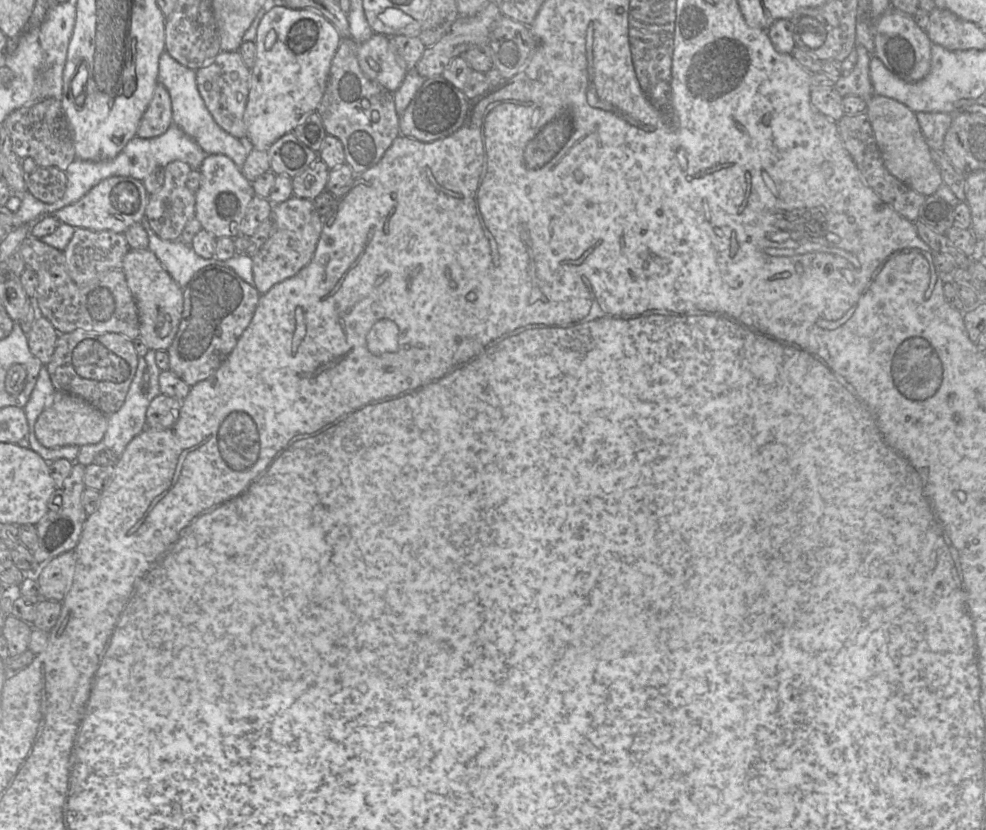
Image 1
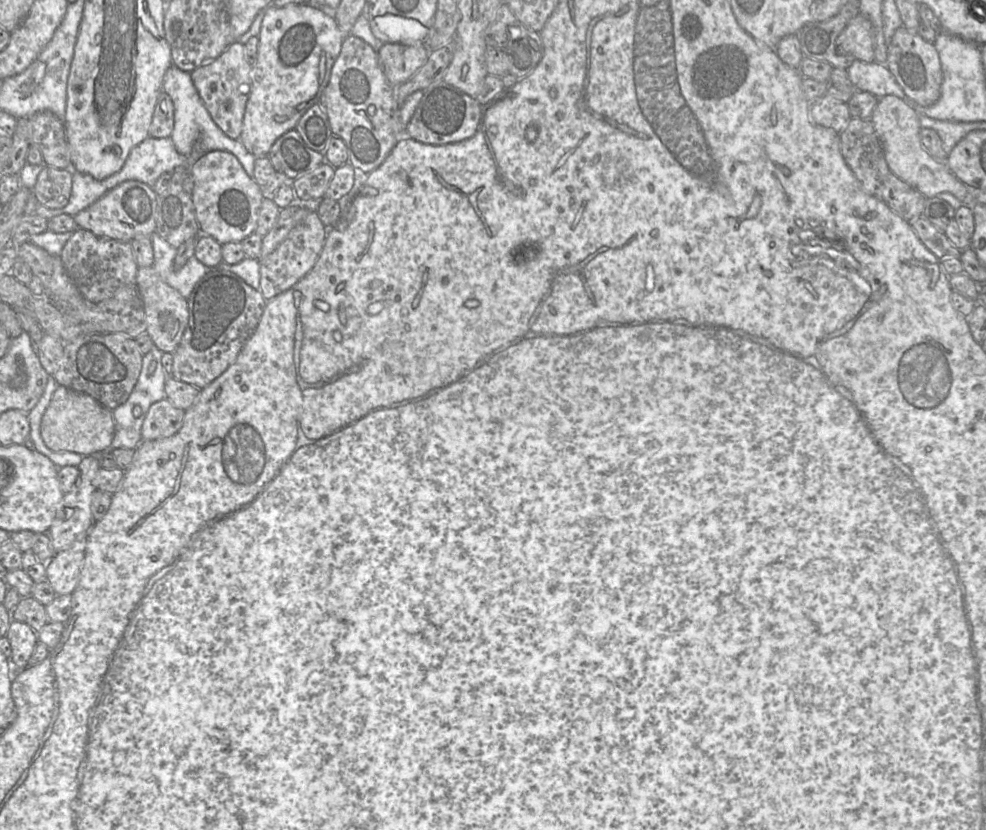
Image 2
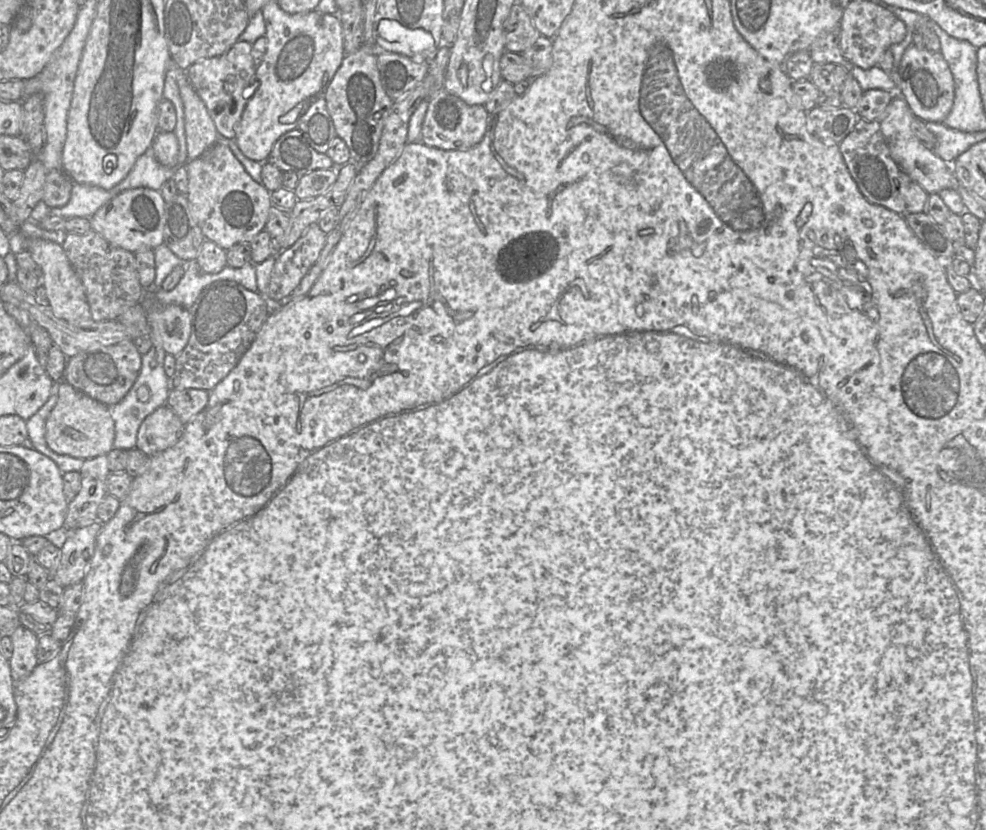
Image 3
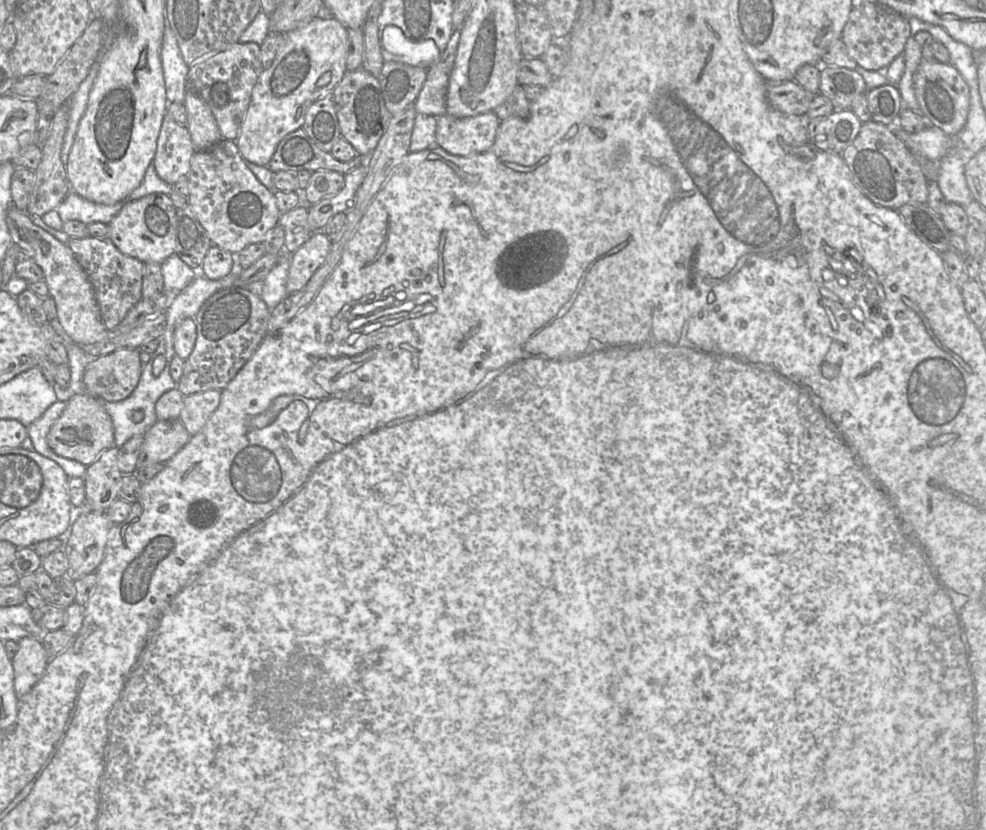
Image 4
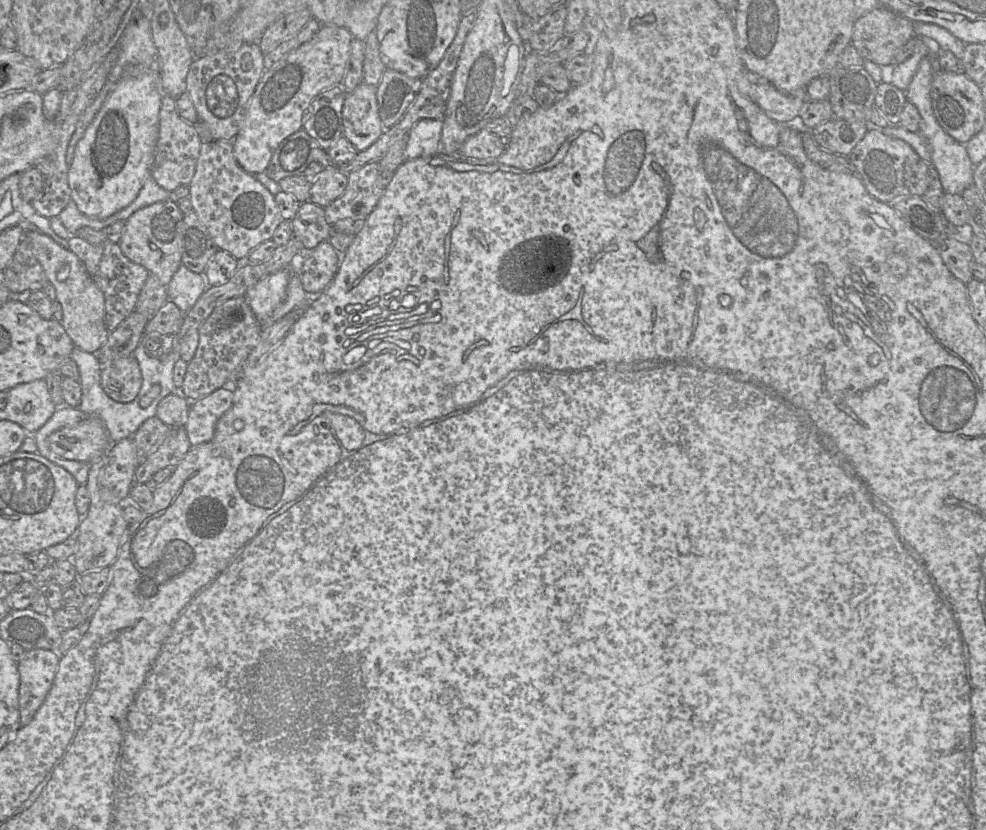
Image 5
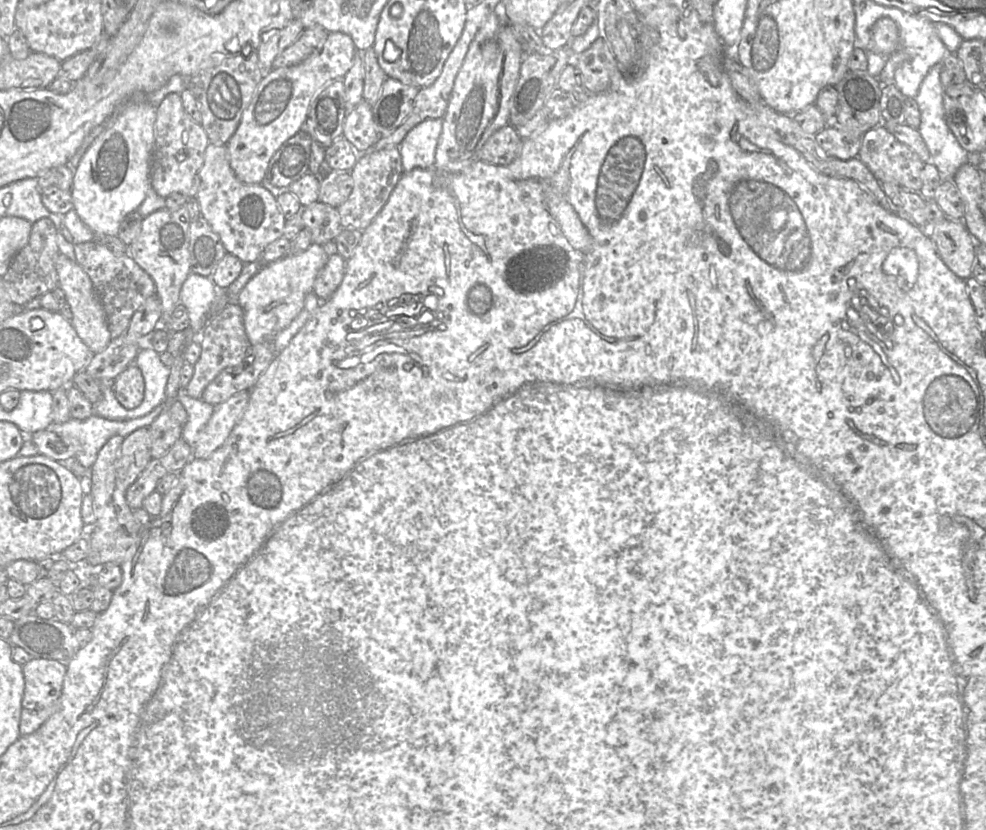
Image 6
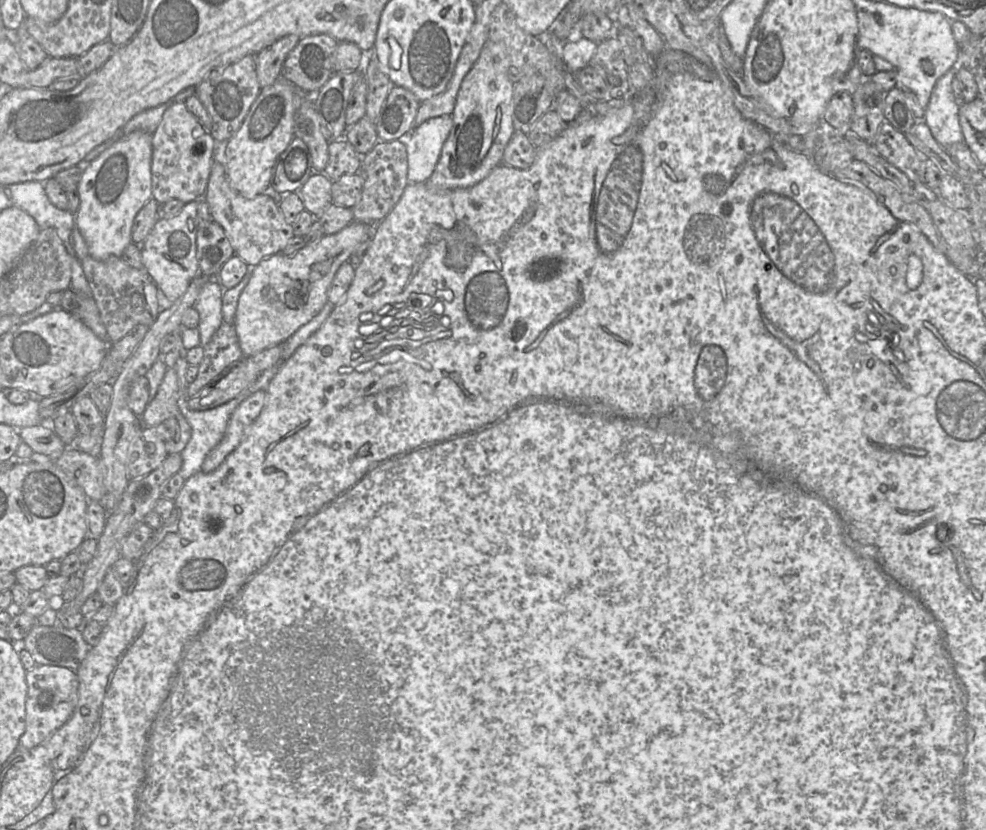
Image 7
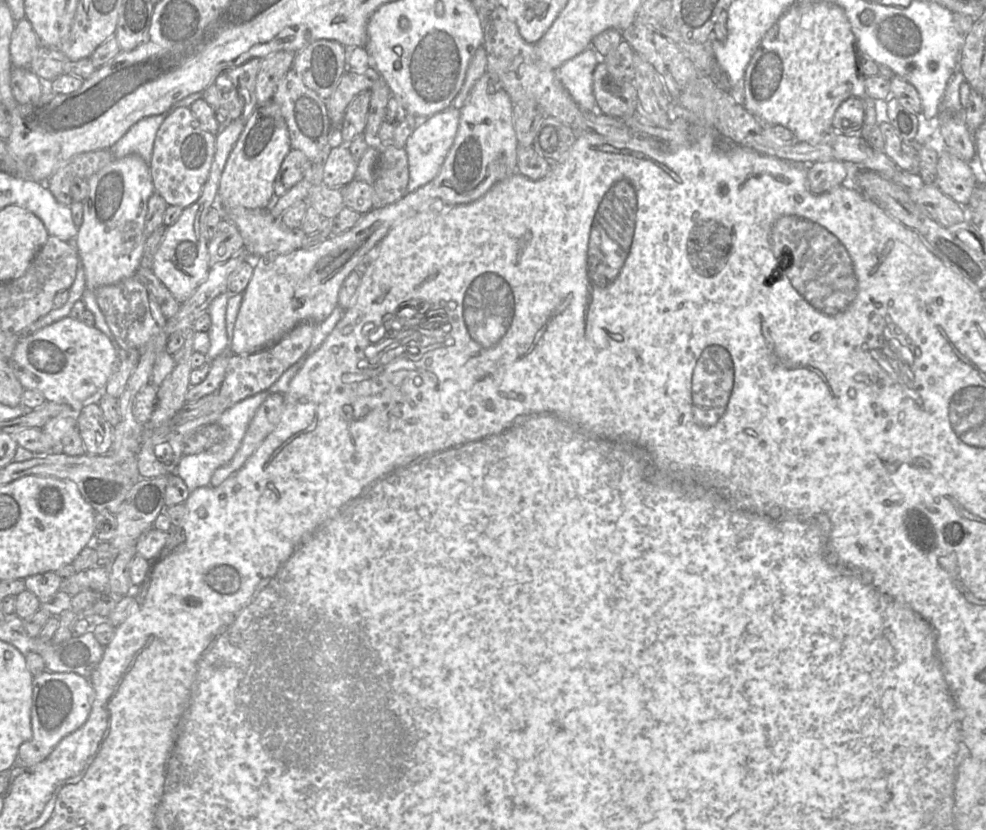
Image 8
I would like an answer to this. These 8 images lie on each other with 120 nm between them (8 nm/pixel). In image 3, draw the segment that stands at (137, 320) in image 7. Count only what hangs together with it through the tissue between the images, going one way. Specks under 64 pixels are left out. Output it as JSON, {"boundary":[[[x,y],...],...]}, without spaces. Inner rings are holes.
{"boundary":[[[92,229],[84,235],[68,233],[61,246],[82,281],[95,322],[115,320],[141,301],[145,289],[139,281],[134,253],[112,245]]]}

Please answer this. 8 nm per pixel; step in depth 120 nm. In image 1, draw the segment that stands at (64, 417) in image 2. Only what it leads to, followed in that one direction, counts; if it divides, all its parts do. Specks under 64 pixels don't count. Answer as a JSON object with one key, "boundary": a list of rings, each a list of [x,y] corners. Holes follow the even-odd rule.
{"boundary":[[[56,390],[35,423],[35,436],[46,448],[97,444],[107,430],[108,416],[80,397]]]}

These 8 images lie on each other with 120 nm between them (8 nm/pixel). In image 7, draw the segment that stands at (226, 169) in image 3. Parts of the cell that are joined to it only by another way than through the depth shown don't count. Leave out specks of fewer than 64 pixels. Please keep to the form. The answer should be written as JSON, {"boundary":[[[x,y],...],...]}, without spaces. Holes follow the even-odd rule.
{"boundary":[[[217,160],[212,162],[206,192],[200,199],[204,199],[207,202],[213,220],[223,228],[235,255],[249,266],[256,266],[264,258],[281,253],[294,237],[293,228],[285,221],[279,204],[275,203],[267,194],[258,195],[253,199],[247,199],[238,194],[229,184],[224,165]]]}

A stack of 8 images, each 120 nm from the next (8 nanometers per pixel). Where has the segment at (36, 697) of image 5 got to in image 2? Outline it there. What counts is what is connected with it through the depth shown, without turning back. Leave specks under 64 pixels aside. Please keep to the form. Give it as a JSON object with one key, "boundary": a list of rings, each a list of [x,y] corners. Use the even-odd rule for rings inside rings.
{"boundary":[[[12,620],[6,634],[9,639],[12,655],[10,658],[14,670],[28,666],[28,661],[38,643],[37,633],[26,623]]]}

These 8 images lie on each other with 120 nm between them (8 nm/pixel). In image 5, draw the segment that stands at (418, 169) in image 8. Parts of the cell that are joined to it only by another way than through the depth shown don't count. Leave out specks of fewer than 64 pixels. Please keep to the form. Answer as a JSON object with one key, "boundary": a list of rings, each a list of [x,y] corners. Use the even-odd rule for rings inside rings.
{"boundary":[[[421,119],[409,131],[405,159],[413,160],[437,154],[441,149],[442,119]]]}

